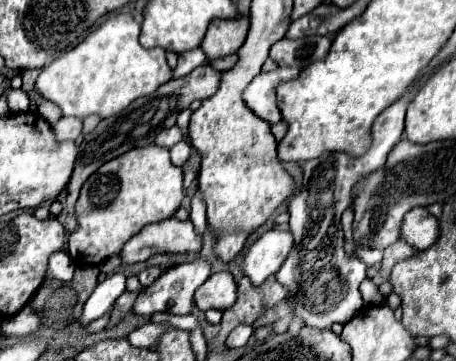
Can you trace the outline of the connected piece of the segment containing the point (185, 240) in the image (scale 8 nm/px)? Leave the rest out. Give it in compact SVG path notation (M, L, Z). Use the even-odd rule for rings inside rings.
M167 218L157 224L147 224L139 234L135 234L121 250L121 262L145 262L153 254L161 252L199 252L201 238L195 234L191 220L181 222L177 218Z

